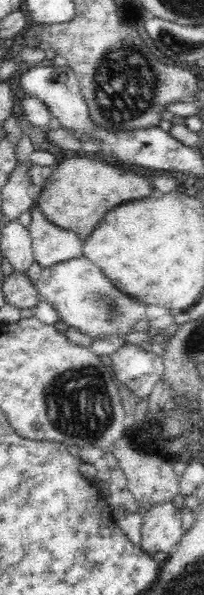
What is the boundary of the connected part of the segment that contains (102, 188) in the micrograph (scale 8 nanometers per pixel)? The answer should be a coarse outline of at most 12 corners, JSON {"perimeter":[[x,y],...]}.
{"perimeter":[[87,159],[58,163],[35,203],[84,240],[109,210],[156,193]]}

